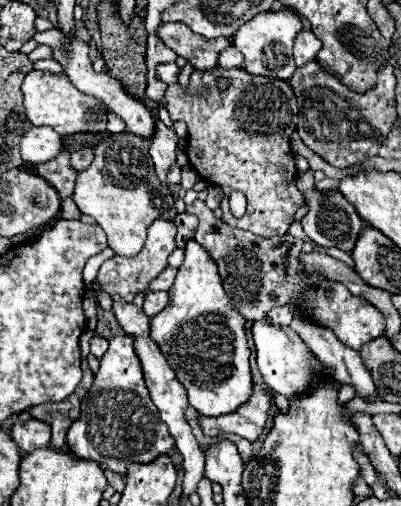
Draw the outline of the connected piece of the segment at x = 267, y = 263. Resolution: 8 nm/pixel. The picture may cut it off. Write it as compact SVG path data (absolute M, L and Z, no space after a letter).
M192 202L192 206L186 208L186 214L198 216L198 228L194 234L194 240L202 244L210 256L214 256L226 294L234 300L236 310L248 320L256 322L268 314L270 308L290 304L296 294L300 294L306 288L318 286L314 282L308 282L298 276L296 268L296 256L302 250L302 240L294 238L290 234L284 236L272 236L272 238L260 238L252 232L244 232L238 228L232 228L218 220L214 212L206 206L206 202Z

